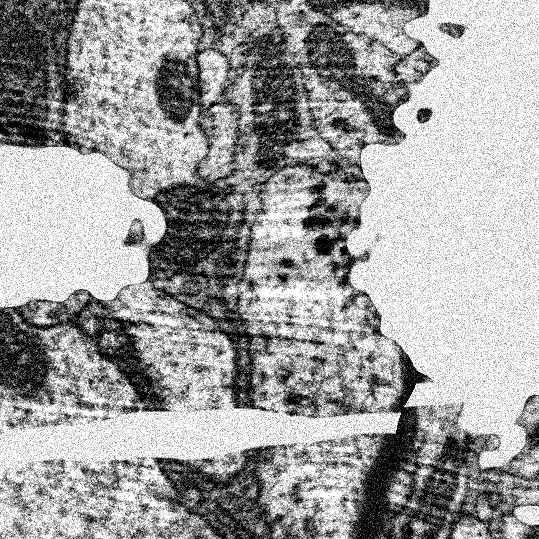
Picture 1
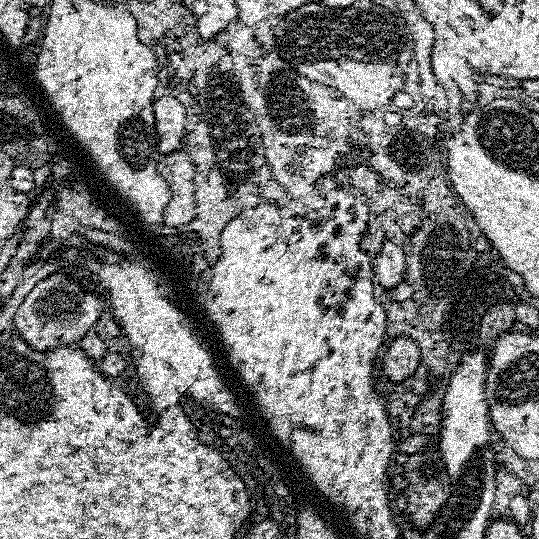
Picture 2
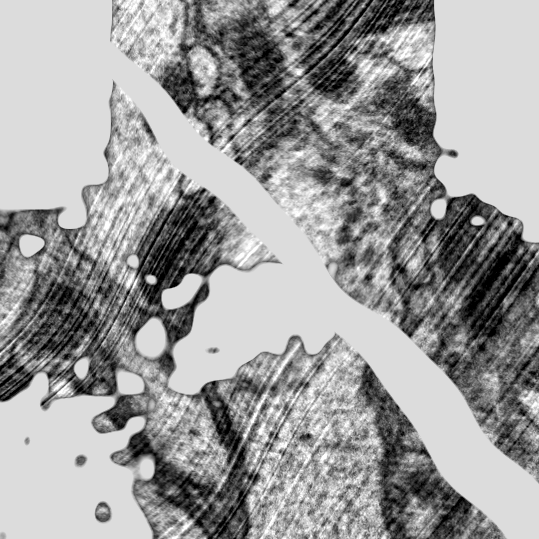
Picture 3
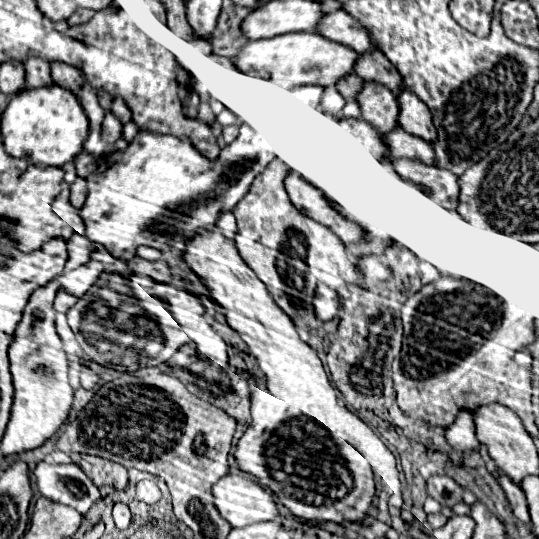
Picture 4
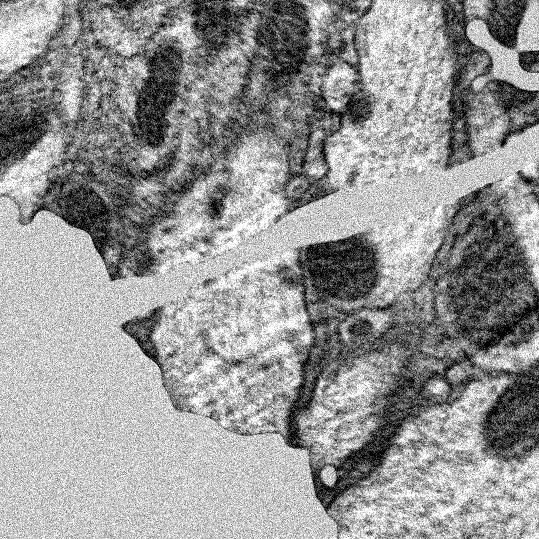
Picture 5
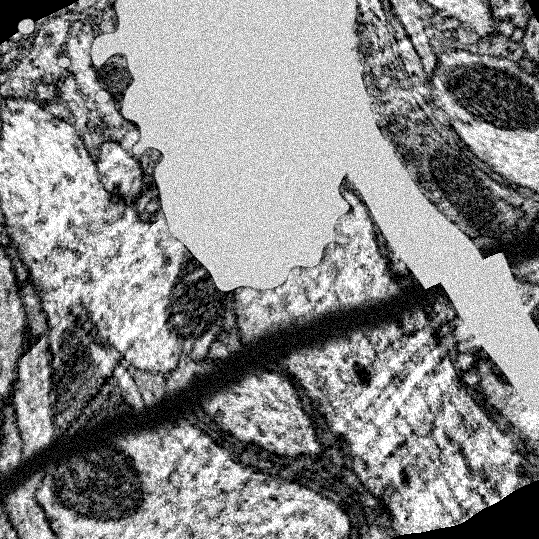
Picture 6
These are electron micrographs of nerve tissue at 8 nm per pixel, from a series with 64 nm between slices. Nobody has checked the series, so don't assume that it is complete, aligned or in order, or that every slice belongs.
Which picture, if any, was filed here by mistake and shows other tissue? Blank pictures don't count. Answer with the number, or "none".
4

